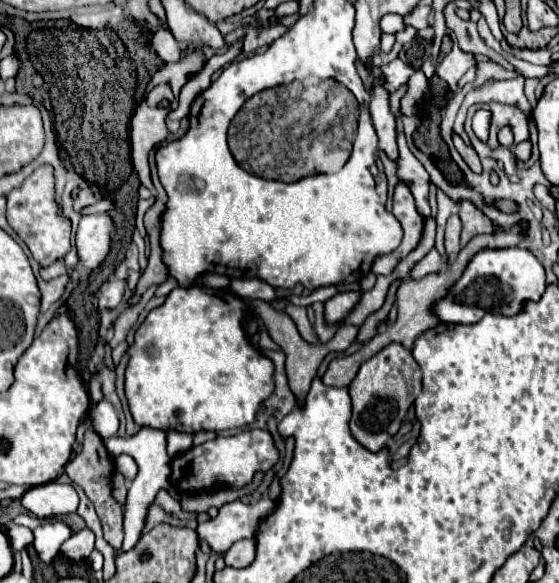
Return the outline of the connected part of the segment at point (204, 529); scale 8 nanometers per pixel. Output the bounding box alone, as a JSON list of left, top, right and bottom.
[197,498,277,552]

